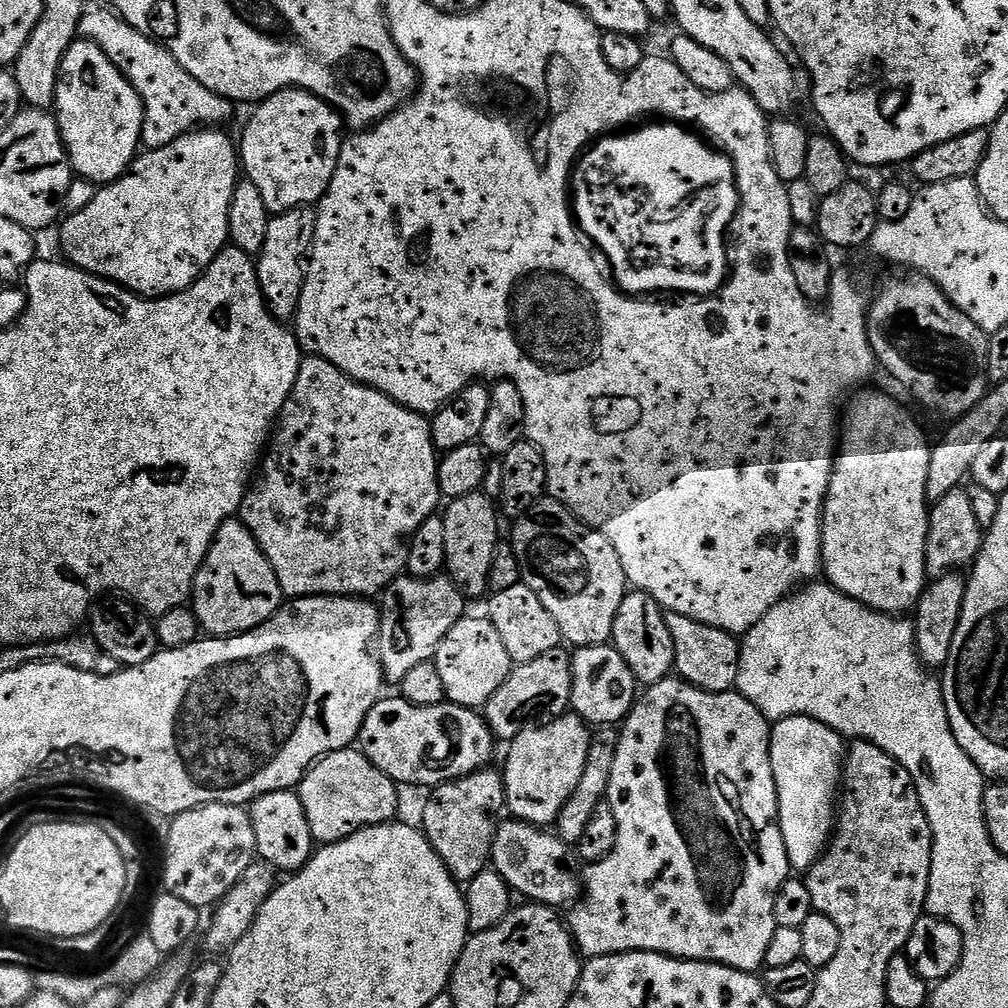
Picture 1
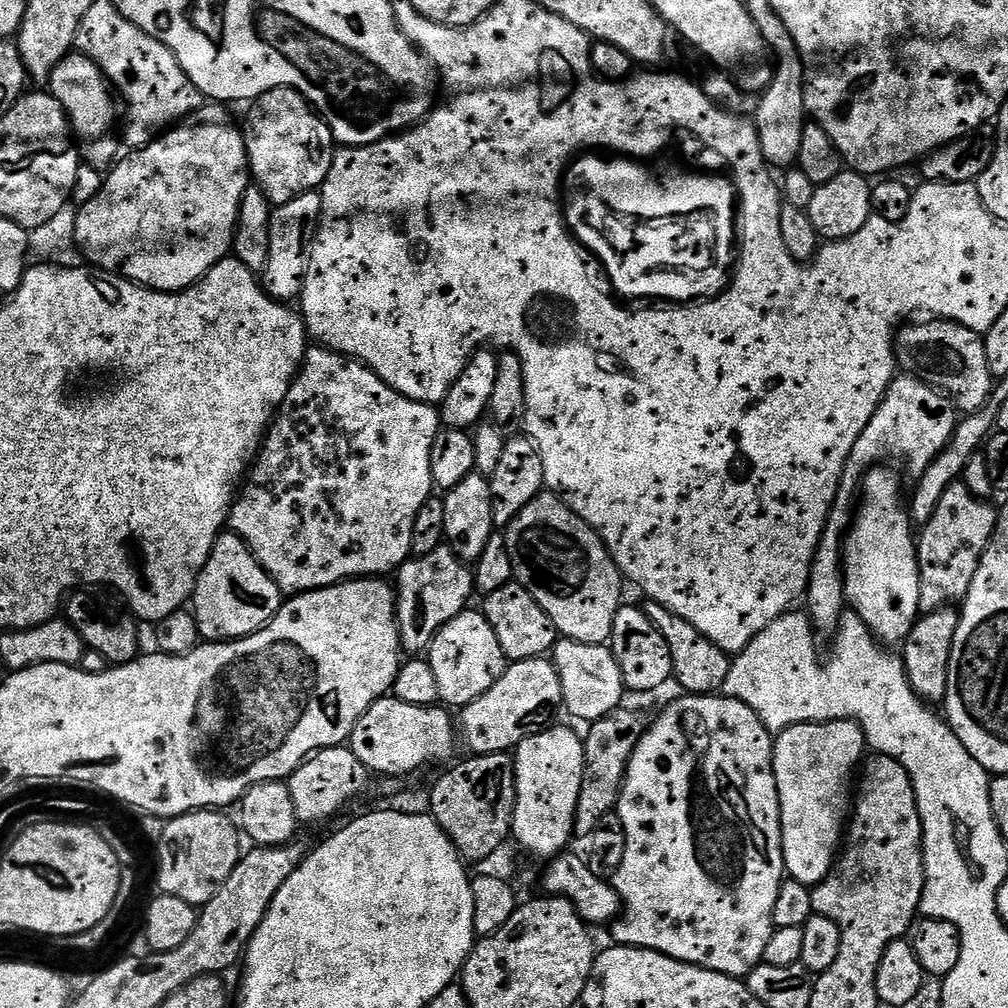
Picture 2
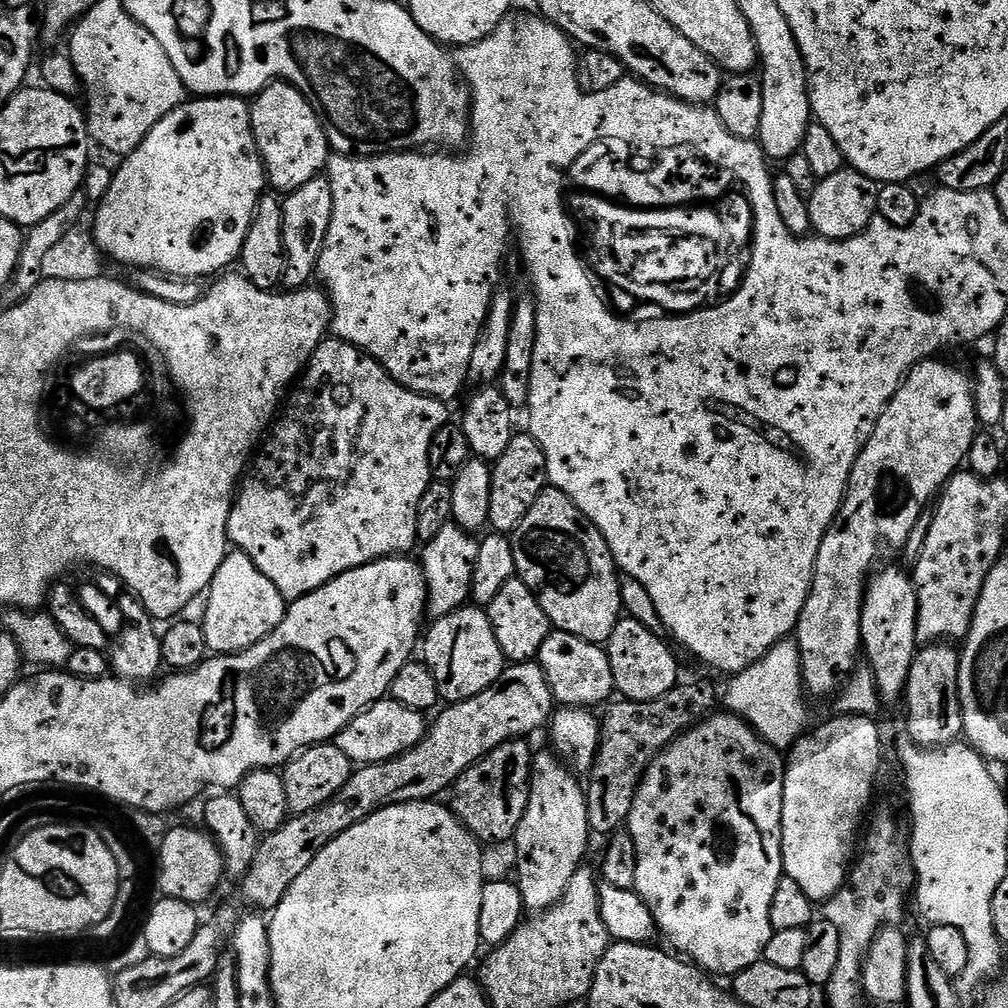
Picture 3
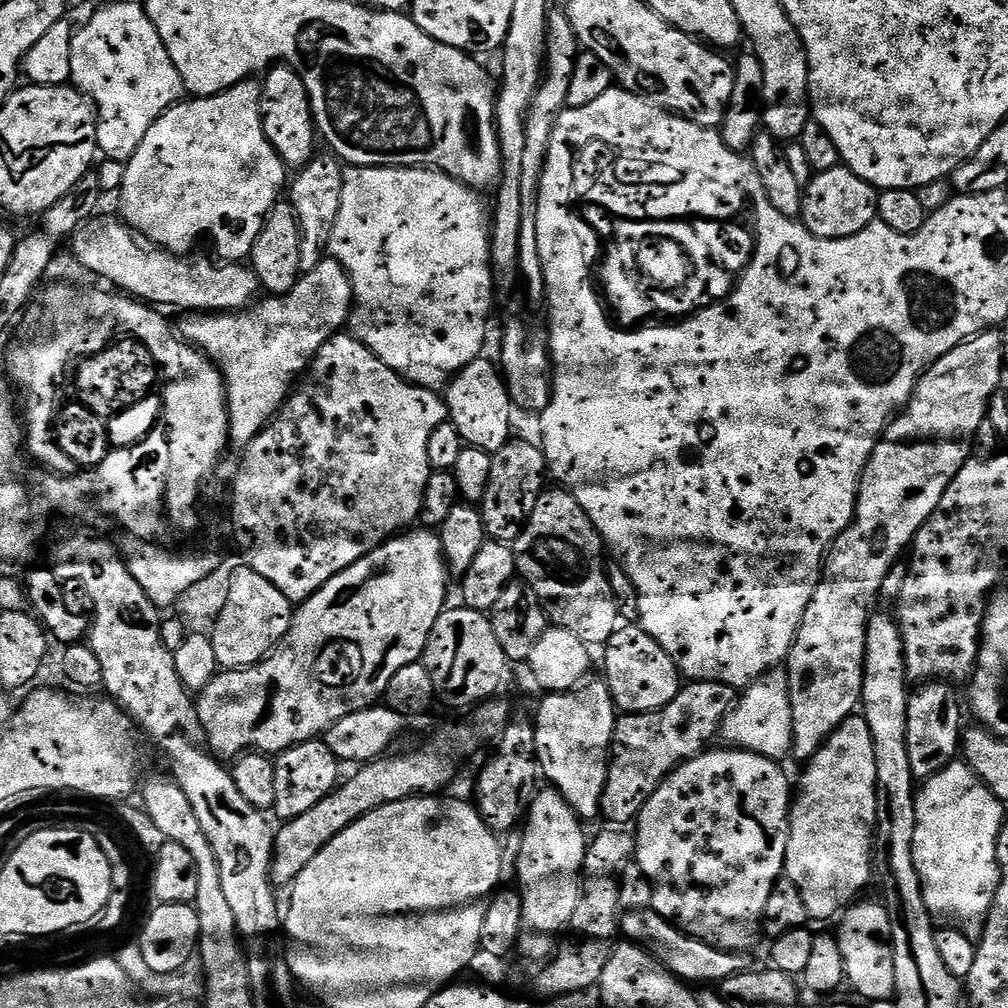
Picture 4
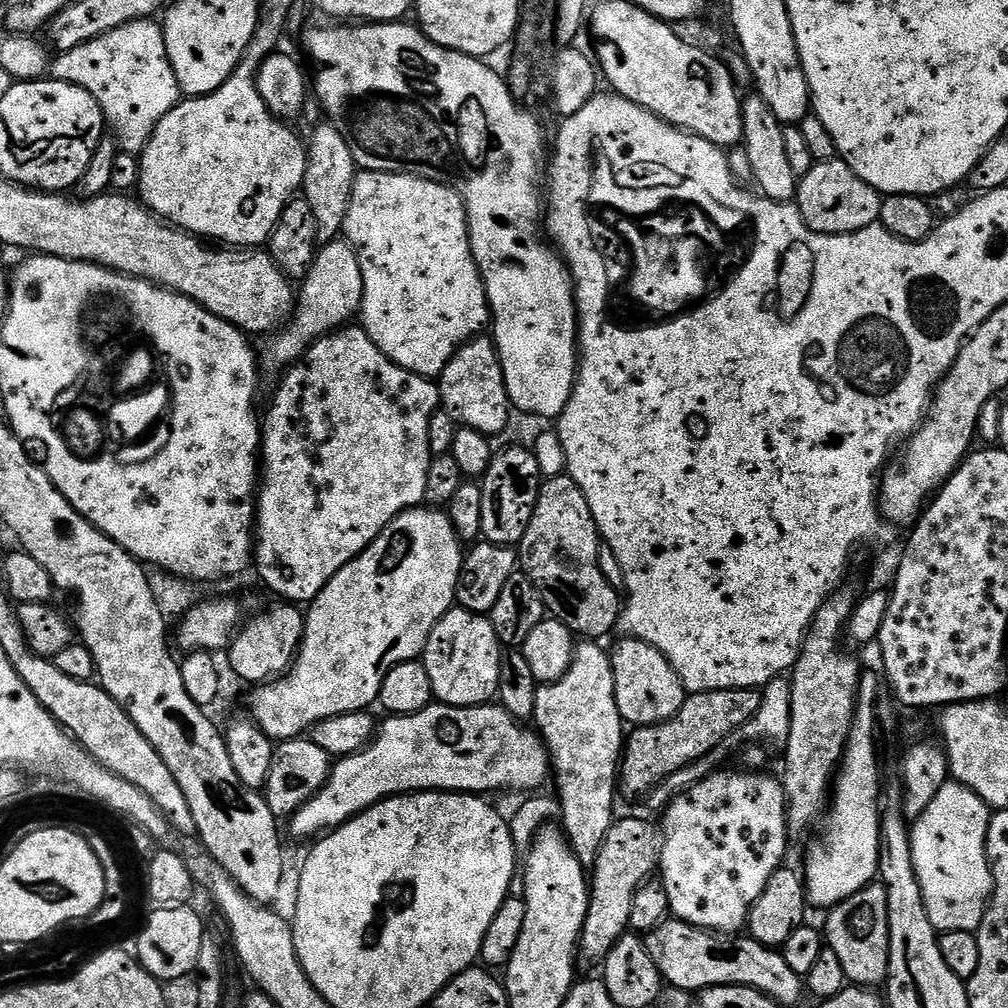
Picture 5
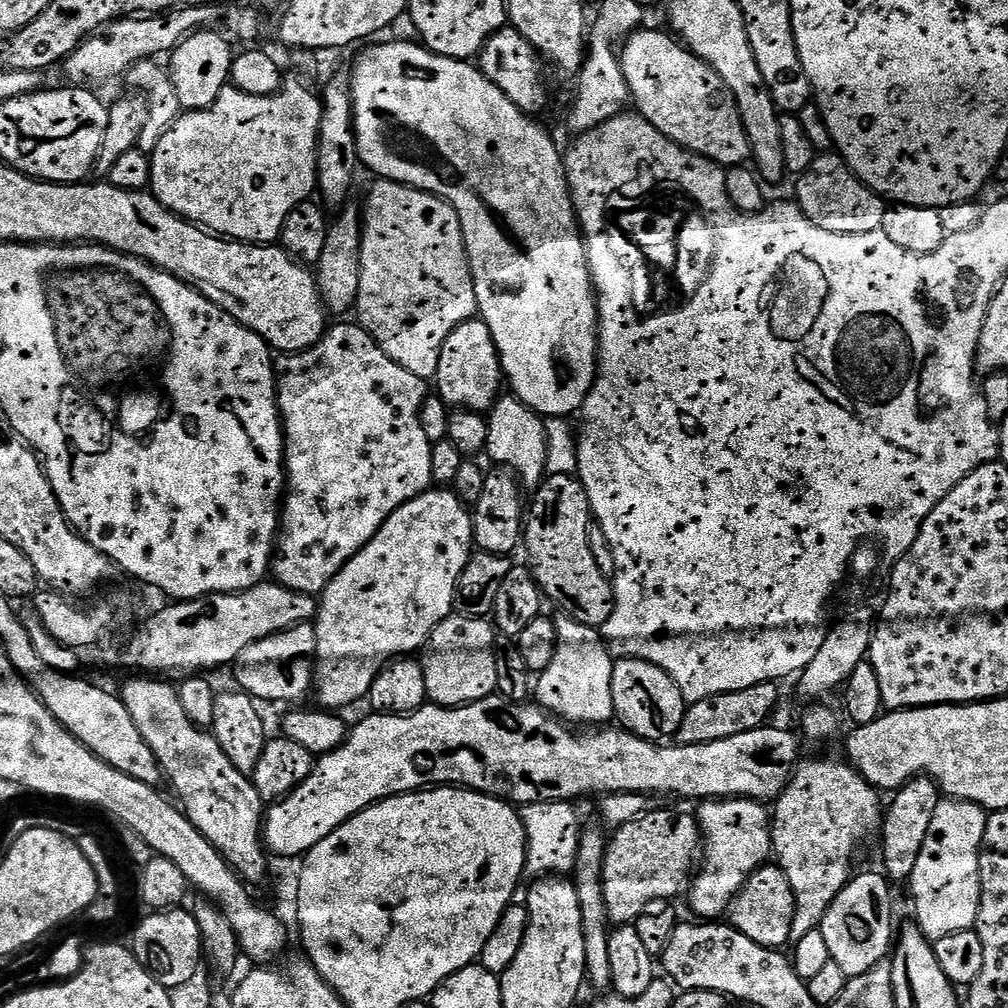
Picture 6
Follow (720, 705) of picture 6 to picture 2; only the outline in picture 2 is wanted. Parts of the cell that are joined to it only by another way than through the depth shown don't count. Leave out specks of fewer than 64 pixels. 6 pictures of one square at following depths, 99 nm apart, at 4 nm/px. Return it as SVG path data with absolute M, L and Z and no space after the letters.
M621 706L616 711L606 714L600 720L591 721L587 725L588 736L583 737L584 742L584 781L582 782L582 790L578 798L578 806L576 807L576 830L577 837L591 837L592 831L602 822L602 818L606 818L606 814L616 811L616 803L620 801L620 787L624 785L624 775L628 769L630 758L636 749L636 743L640 741L641 736L646 731L646 720L643 720L636 712L631 712L628 706Z

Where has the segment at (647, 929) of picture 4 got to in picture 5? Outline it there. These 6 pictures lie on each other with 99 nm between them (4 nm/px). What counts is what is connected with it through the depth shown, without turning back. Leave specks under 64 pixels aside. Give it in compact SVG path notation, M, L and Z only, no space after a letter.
M669 918L647 933L646 947L650 958L658 966L661 977L671 987L680 988L689 994L699 994L702 989L710 986L737 984L762 990L770 998L774 998L777 1005L796 1006L801 1003L806 992L802 977L794 974L790 966L786 966L783 951L767 948L747 934L709 932L708 929L696 928L685 920Z

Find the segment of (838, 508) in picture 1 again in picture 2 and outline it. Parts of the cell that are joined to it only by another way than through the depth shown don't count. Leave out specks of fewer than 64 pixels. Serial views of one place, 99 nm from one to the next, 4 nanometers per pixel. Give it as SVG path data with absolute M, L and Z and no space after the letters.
M876 466L864 480L864 501L859 501L854 519L842 544L842 567L844 570L844 595L851 611L866 622L872 635L885 645L903 645L905 638L916 624L920 611L920 562L918 540L914 535L914 521L909 509L900 501L900 480L888 468Z

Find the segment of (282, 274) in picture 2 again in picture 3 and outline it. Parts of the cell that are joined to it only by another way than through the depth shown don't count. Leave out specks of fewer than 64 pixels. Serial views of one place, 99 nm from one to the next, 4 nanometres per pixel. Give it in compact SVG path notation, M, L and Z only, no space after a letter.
M327 175L315 176L310 182L306 182L306 186L298 186L298 190L283 197L282 203L282 240L286 250L283 287L288 290L306 288L313 283L317 275L322 246L326 242L330 218L334 214L334 194Z

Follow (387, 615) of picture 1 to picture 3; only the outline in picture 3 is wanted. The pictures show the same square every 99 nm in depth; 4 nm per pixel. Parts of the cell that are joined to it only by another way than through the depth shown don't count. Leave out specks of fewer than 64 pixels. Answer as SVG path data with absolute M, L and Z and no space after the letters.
M453 522L442 526L438 535L427 541L423 548L424 553L418 556L418 563L424 571L424 585L428 588L427 615L432 618L448 616L469 603L480 540Z

